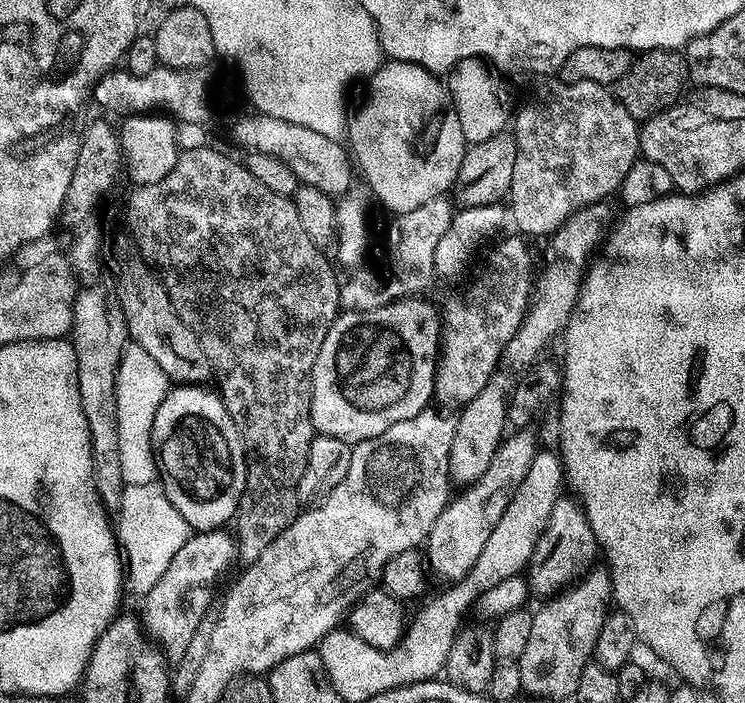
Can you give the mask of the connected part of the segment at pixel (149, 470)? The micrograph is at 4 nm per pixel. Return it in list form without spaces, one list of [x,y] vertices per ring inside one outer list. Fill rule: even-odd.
[[[128,342],[120,355],[116,372],[116,418],[119,458],[122,478],[128,485],[148,485],[155,483],[159,473],[155,449],[152,446],[154,414],[170,391],[170,381],[166,370],[142,350],[142,346]]]

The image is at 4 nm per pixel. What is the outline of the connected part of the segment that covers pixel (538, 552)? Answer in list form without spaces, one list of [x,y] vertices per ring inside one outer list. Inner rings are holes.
[[[561,495],[554,502],[554,510],[550,510],[548,525],[538,538],[534,554],[528,562],[526,576],[531,591],[541,592],[544,598],[548,598],[567,588],[597,563],[596,554],[598,558],[596,535],[590,526],[588,515],[584,513],[584,505],[571,495]]]

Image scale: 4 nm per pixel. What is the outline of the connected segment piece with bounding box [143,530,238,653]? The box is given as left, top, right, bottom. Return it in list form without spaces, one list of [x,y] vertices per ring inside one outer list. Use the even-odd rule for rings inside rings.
[[[228,530],[196,532],[186,542],[186,546],[174,554],[170,566],[166,566],[166,574],[162,574],[162,578],[158,578],[156,585],[143,597],[143,619],[156,627],[156,634],[168,646],[169,653],[184,652],[191,646],[212,604],[212,591],[220,575],[237,560],[238,544],[233,533]]]

